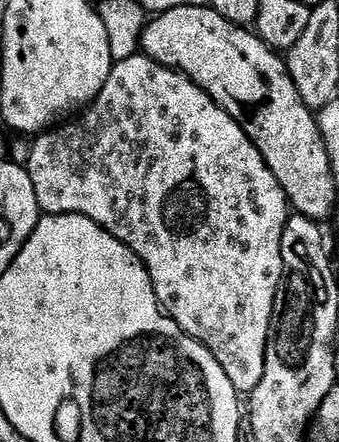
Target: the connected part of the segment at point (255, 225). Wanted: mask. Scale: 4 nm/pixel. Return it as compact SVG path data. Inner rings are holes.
M143 52L136 53L137 54L131 55L130 58L123 59L122 62L121 59L114 61L111 76L107 76L107 84L103 84L103 88L99 92L97 99L89 103L84 113L77 116L82 116L82 118L74 117L72 120L69 120L74 120L74 122L66 121L64 124L58 125L56 128L50 128L32 139L33 147L29 150L27 169L31 176L31 184L35 184L35 200L39 204L41 211L45 214L78 214L79 216L87 216L91 220L95 220L95 224L99 224L104 230L111 232L111 236L115 236L115 240L119 240L127 248L131 248L131 252L135 252L135 256L139 256L139 260L147 268L149 279L153 285L153 291L155 292L157 301L161 303L162 310L164 310L170 318L175 320L175 324L181 329L182 334L191 336L199 344L203 344L207 348L207 352L211 352L211 356L215 356L215 360L219 360L219 368L223 368L223 372L227 372L227 380L231 380L231 384L237 390L238 395L251 396L255 392L255 388L259 388L259 380L263 380L263 368L265 367L265 357L267 356L267 336L271 328L271 312L273 311L275 296L277 295L277 289L281 286L281 277L283 276L283 252L281 251L281 245L283 244L283 228L289 223L291 217L289 200L285 197L283 188L279 184L279 180L271 172L271 168L267 168L267 164L263 160L259 148L255 148L255 144L249 139L247 132L243 132L243 128L240 124L234 120L210 94L203 92L203 88L199 88L195 85L194 82L191 81L187 75L182 74L181 71L167 68L163 64L151 60Z

